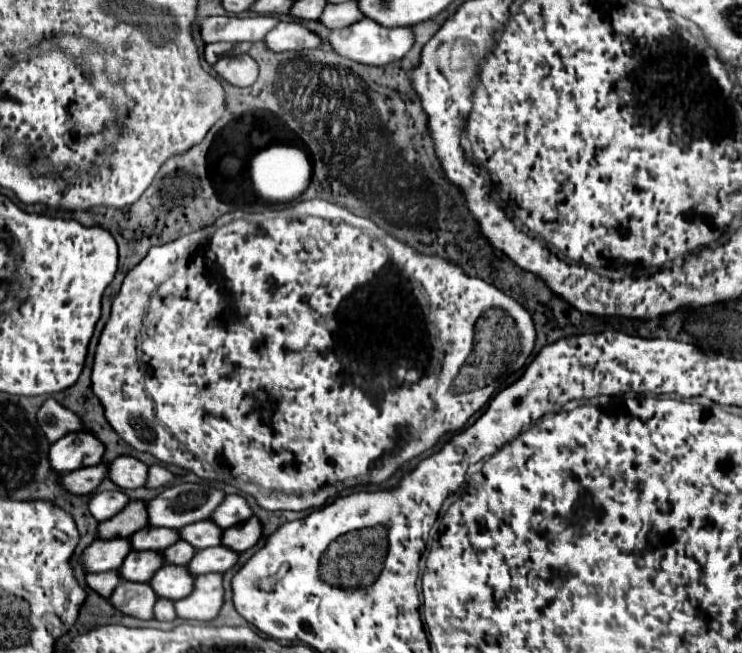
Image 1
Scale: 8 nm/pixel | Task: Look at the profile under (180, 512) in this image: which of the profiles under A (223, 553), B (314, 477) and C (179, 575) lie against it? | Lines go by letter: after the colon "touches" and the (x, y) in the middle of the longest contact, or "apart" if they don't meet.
A: apart
B: touches (209, 482)
C: apart

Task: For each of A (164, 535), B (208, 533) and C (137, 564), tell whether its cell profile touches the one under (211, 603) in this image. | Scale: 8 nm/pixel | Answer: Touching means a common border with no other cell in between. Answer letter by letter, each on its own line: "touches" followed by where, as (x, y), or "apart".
A: apart
B: apart
C: apart

